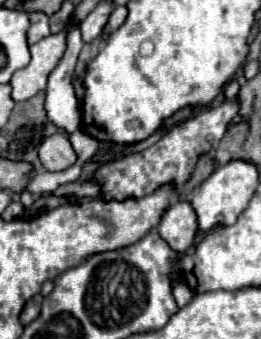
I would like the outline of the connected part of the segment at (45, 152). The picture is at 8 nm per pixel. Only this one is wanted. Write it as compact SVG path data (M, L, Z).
M55 133L45 137L39 145L39 159L47 171L63 171L75 163L75 151L69 143L69 137Z

